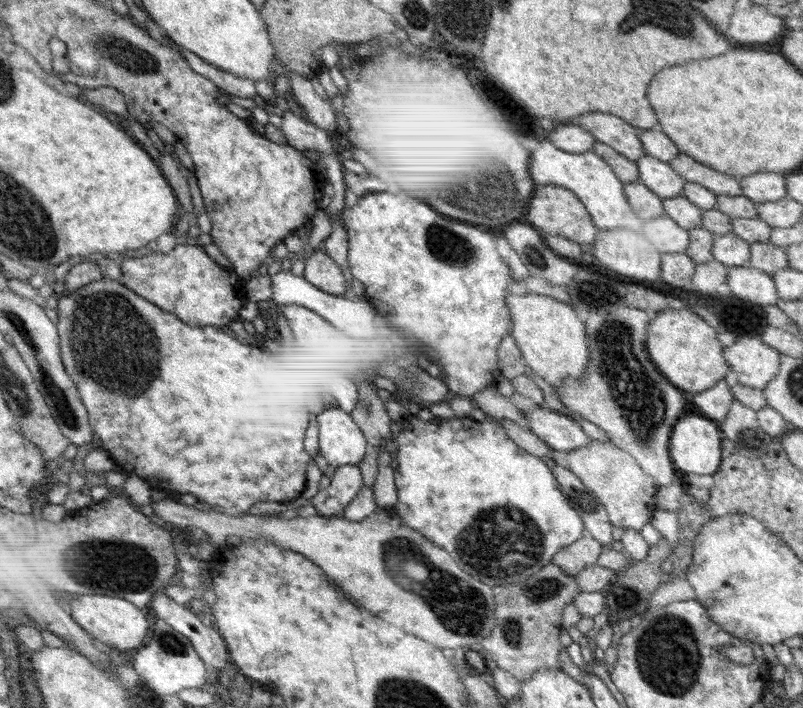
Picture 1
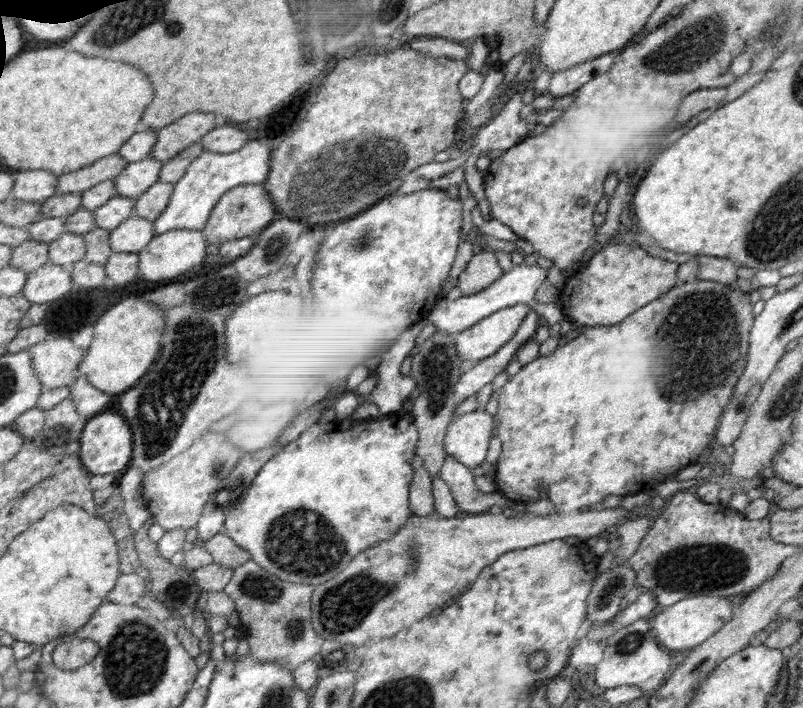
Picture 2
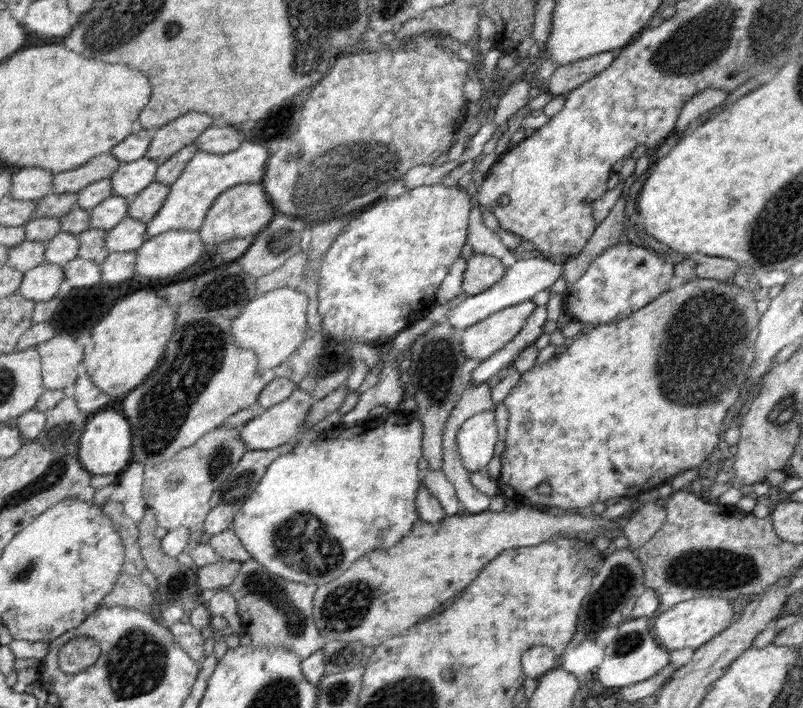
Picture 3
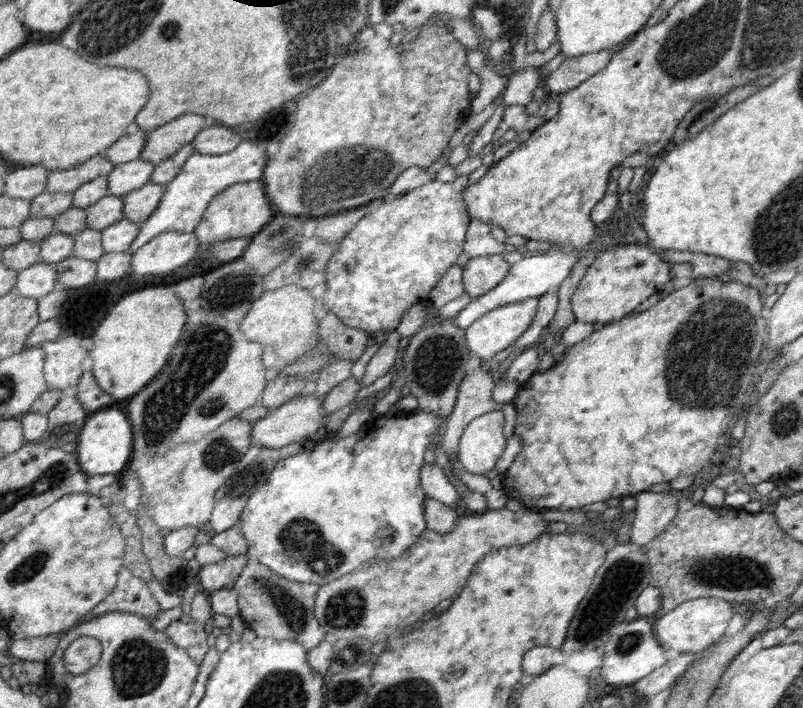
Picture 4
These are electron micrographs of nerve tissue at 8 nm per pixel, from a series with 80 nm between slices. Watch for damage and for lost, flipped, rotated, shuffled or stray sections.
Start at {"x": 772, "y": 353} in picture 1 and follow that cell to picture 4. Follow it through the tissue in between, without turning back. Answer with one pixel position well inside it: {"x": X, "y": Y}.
{"x": 63, "y": 355}

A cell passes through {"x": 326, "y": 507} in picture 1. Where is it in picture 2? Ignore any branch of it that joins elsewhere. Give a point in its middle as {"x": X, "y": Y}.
{"x": 459, "y": 477}

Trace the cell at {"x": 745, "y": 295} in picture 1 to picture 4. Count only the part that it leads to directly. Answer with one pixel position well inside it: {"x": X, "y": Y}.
{"x": 35, "y": 282}

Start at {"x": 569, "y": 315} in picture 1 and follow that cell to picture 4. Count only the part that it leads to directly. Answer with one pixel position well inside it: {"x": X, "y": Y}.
{"x": 284, "y": 320}

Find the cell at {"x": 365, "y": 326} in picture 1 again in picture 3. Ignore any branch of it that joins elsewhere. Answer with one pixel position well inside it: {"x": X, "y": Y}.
{"x": 525, "y": 279}

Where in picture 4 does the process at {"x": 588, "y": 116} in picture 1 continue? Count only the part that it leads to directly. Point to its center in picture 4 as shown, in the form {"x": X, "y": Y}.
{"x": 164, "y": 142}

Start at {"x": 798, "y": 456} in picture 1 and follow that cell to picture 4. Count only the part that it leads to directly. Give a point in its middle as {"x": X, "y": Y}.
{"x": 7, "y": 434}

